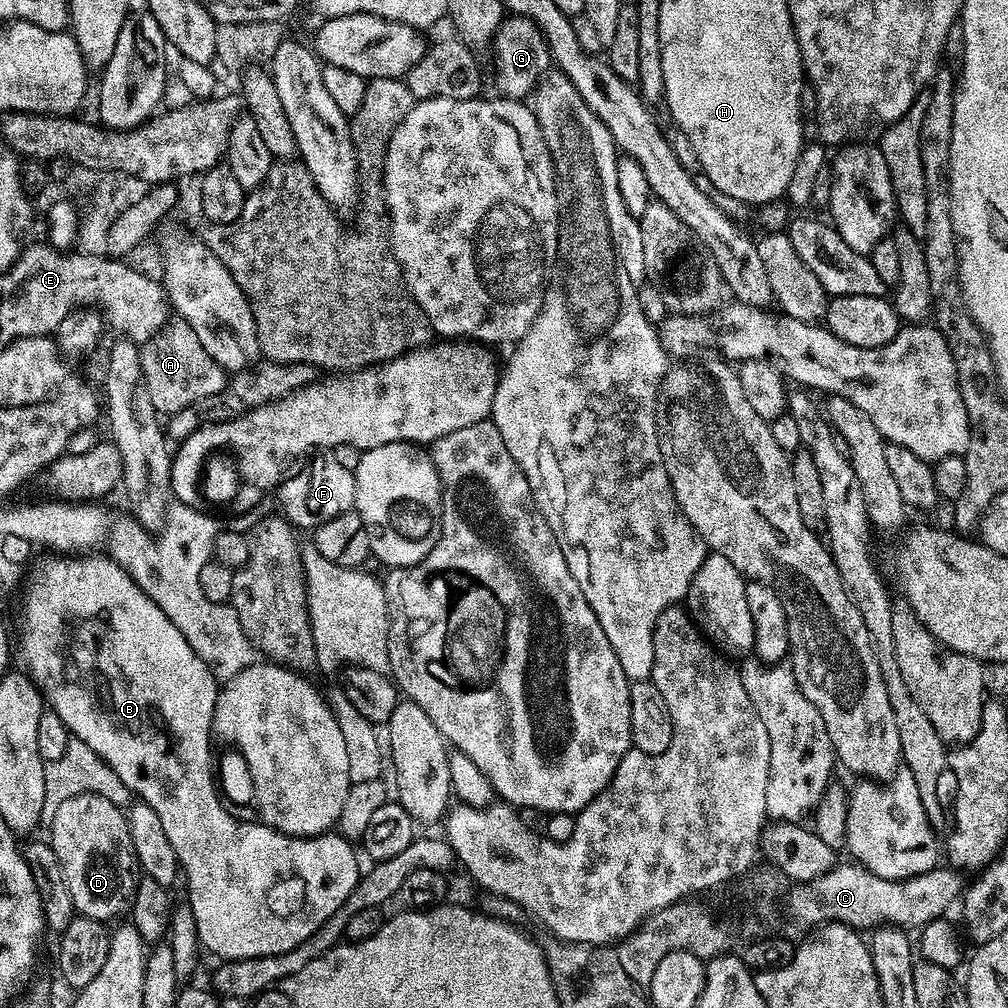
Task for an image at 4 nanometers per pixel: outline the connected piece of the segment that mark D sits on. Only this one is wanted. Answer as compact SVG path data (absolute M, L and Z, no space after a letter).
M93 793L71 798L59 807L58 814L55 815L50 827L50 833L52 833L50 837L52 849L54 854L58 854L60 875L72 895L73 909L80 916L88 916L92 920L101 922L109 922L108 920L122 915L123 912L125 915L136 899L136 886L142 872L132 847L131 826L125 809Z

